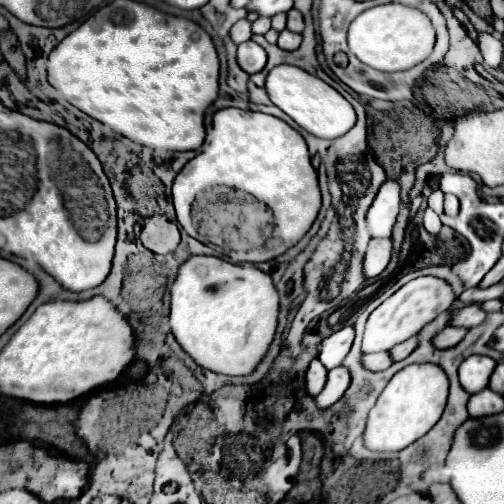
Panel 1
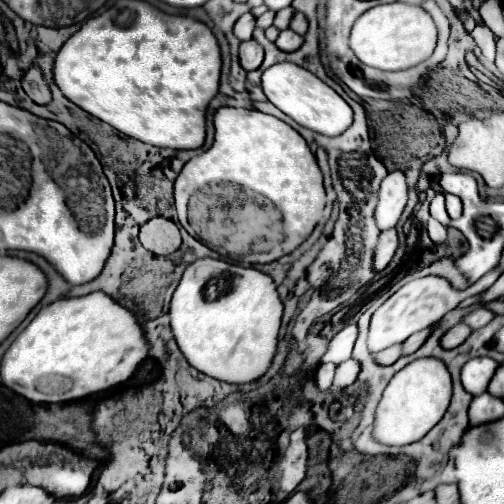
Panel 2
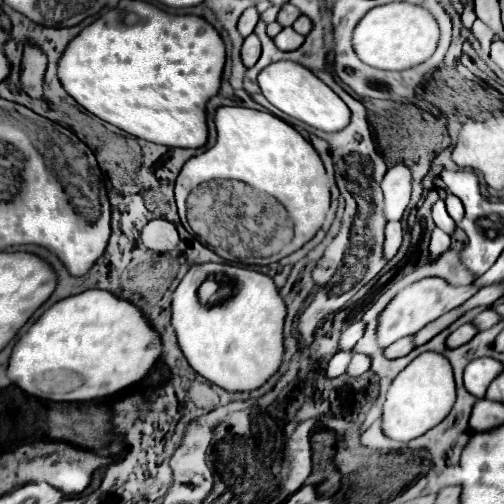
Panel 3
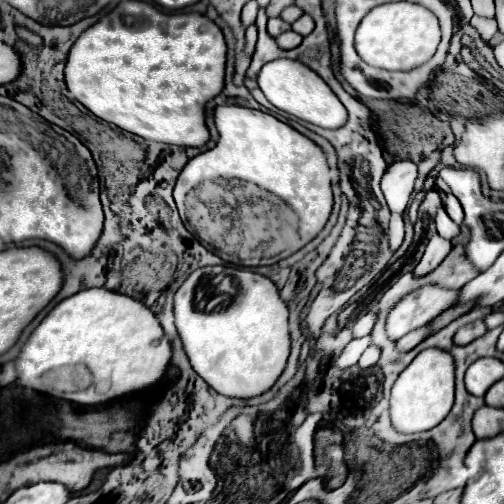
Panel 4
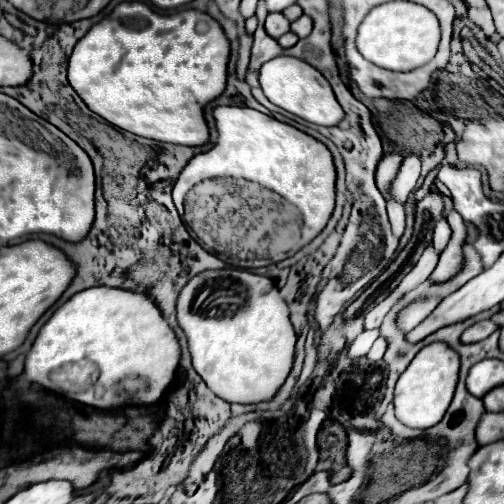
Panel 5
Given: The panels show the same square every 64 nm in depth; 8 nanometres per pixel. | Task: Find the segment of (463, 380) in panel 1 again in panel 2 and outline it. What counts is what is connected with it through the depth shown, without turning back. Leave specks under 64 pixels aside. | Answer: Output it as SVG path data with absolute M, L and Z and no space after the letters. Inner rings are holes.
M472 358L468 360L464 366L462 366L462 372L460 372L460 378L462 378L462 386L472 394L480 394L488 388L488 382L490 378L494 376L498 368L498 362L492 360L492 358Z

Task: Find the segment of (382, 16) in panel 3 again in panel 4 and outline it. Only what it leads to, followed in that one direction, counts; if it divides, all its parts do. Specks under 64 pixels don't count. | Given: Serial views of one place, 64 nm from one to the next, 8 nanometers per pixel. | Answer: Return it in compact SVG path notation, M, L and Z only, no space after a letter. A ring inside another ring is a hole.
M392 2L372 8L356 30L356 52L358 56L382 70L412 70L424 62L428 62L440 42L440 26L436 16L418 4L412 2Z

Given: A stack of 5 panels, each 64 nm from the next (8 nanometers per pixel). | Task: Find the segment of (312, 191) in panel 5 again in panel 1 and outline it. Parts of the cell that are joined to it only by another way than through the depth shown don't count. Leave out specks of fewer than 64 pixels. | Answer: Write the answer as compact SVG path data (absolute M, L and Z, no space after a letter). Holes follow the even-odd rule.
M222 108L214 114L210 144L178 172L172 186L172 200L174 200L180 226L192 238L204 244L210 244L210 242L202 238L198 234L198 228L192 224L190 208L196 196L202 190L212 186L230 186L230 188L242 190L254 196L256 200L264 202L274 214L274 222L272 222L274 228L268 244L256 246L248 252L216 248L220 254L230 256L228 262L232 264L266 262L284 254L308 232L322 204L318 176L310 164L310 154L304 138L280 118L274 118L262 112L240 110L240 108Z

